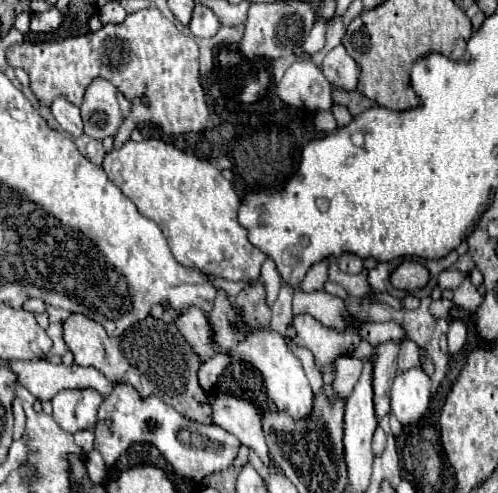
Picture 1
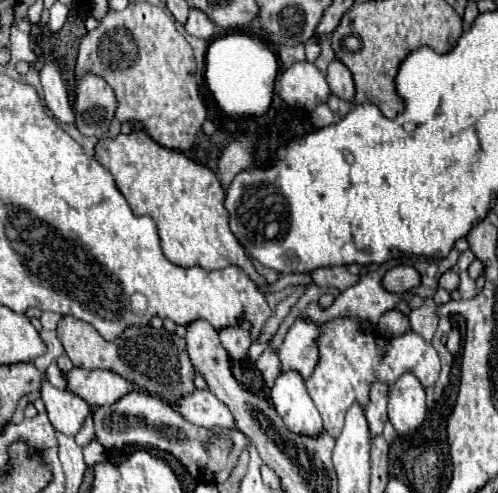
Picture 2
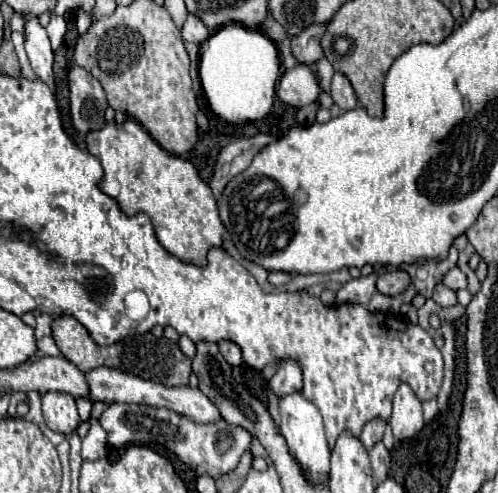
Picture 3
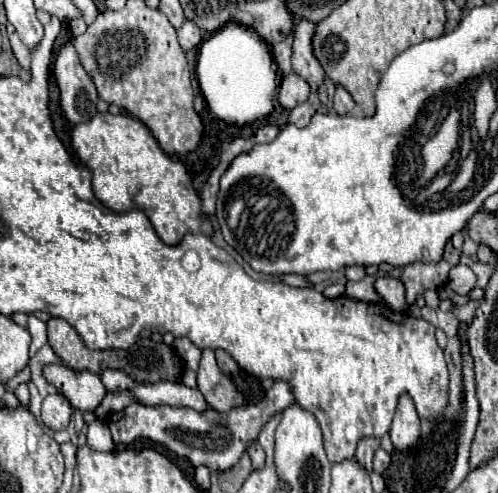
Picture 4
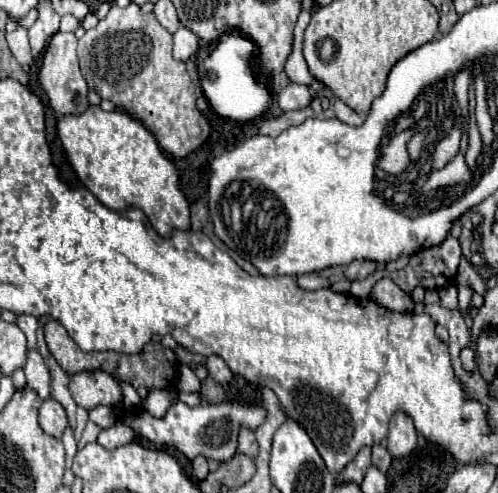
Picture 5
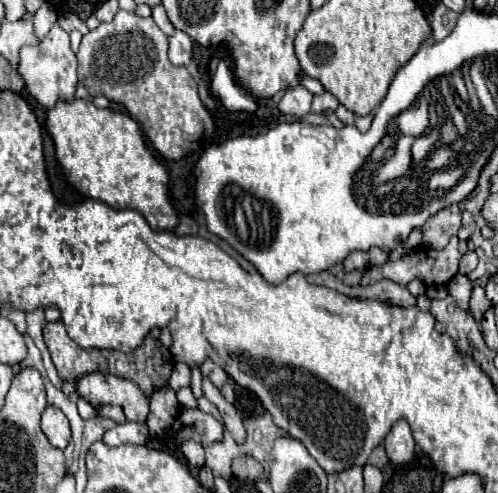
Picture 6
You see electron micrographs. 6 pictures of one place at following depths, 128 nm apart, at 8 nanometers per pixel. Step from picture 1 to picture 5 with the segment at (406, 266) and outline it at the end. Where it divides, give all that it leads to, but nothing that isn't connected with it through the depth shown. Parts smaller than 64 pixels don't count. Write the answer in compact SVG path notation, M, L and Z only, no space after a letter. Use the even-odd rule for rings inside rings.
M382 278L382 280L378 280L374 284L372 298L380 306L384 306L384 308L388 308L392 312L396 312L396 310L398 312L410 312L412 310L412 298L406 292L396 290L396 284L390 278Z

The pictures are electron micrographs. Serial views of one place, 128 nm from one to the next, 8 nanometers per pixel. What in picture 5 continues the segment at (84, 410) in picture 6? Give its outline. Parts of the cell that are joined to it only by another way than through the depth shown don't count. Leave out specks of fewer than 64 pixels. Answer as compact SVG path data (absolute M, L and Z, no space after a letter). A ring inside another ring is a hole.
M98 406L98 408L94 408L94 410L90 412L90 420L92 420L94 424L98 424L100 428L110 428L110 426L116 422L116 418L114 418L114 414L112 414L112 408L108 408L108 406Z

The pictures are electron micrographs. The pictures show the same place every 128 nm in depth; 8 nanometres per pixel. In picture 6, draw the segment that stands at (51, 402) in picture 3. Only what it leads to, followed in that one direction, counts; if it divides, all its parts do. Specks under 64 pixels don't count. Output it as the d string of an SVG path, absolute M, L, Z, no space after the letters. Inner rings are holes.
M46 406L46 410L42 412L42 432L52 444L56 444L56 448L66 448L70 440L70 424L60 408Z

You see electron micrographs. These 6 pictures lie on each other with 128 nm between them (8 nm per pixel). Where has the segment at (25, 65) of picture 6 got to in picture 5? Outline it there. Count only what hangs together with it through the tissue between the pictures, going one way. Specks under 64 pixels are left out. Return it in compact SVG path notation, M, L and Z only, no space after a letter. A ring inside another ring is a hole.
M58 32L52 36L48 48L42 54L42 66L38 72L38 80L50 100L50 106L66 116L66 114L82 114L88 110L88 84L80 72L78 56L76 56L76 36L72 32Z

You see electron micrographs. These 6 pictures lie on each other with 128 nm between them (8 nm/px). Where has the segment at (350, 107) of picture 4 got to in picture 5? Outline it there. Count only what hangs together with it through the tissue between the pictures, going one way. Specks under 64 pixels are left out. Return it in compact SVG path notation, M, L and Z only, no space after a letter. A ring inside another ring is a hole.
M340 98L334 102L334 112L336 112L336 118L346 122L346 124L352 124L352 126L360 126L364 122L364 118L360 114L356 114L350 106L346 106Z

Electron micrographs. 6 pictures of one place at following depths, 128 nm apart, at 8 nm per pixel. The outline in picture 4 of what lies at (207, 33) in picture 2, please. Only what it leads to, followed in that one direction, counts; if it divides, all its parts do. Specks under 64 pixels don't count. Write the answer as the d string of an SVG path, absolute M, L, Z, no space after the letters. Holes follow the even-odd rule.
M186 20L182 24L182 28L178 30L178 42L180 42L180 46L182 46L184 52L194 50L202 42L202 30L192 20Z

